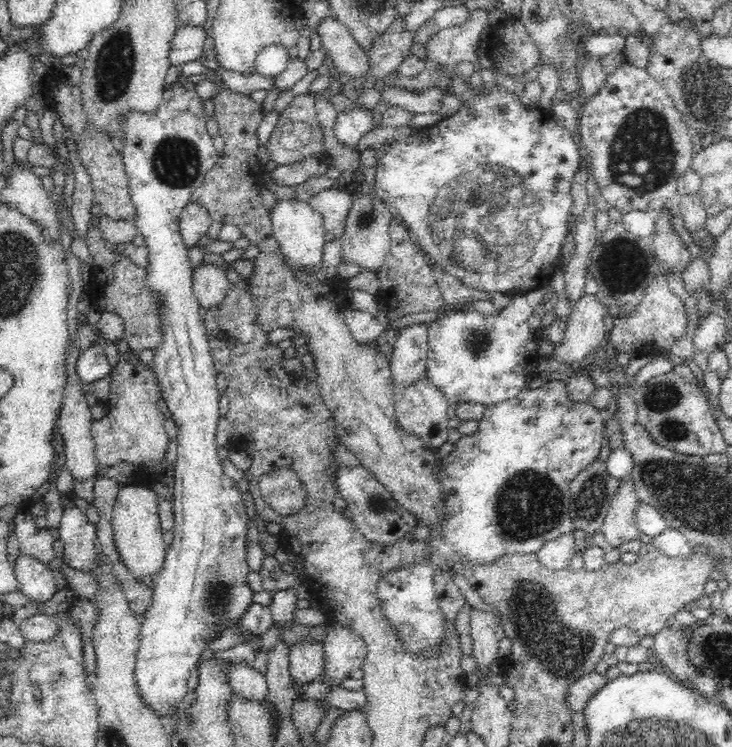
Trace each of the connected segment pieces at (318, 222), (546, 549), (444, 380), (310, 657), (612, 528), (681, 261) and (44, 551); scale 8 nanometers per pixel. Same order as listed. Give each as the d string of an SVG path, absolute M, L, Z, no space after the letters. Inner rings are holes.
M298 197L294 200L279 199L273 206L276 206L270 212L273 236L279 245L279 251L282 252L284 259L288 260L288 266L301 270L322 265L324 245L328 242L329 237L323 228L321 214L310 207L307 199L302 200Z
M572 532L562 533L542 545L542 548L536 553L537 559L541 561L542 566L550 568L553 571L558 569L567 569L570 567L572 556L581 546L576 541Z
M546 283L543 288L528 293L513 294L511 303L498 310L496 315L480 314L466 308L440 314L434 322L427 325L427 382L443 392L450 406L457 406L458 403L480 403L492 407L520 394L527 386L528 374L524 372L526 364L537 355L538 350L535 331L530 329L527 320L532 314L543 310L551 295L552 288Z
M296 641L289 646L289 671L293 681L305 685L320 678L323 672L323 643L320 641Z
M632 477L626 478L618 485L618 492L600 528L610 546L616 548L640 538L641 532L634 516L641 504L636 492L636 481Z
M665 208L659 210L659 217L656 220L656 228L650 242L653 246L654 256L660 273L663 274L663 268L666 268L666 274L672 272L681 276L694 258L685 248L680 234L672 226L672 213L667 212Z
M28 511L17 512L14 518L14 533L19 542L21 552L44 564L49 564L56 556L52 543L54 538L46 528L37 528Z

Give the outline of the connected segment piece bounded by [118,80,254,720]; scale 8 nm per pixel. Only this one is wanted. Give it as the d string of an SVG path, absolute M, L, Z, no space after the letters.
M176 80L175 83L168 85L163 92L163 99L159 103L159 107L153 113L146 113L140 111L130 111L119 118L121 129L123 130L123 144L120 144L119 151L122 157L123 170L127 174L127 188L130 193L131 202L135 207L135 227L138 232L144 236L145 247L148 248L148 266L146 270L146 287L152 293L152 298L156 301L156 314L159 315L159 328L160 328L160 344L152 350L154 352L154 369L153 373L156 374L157 385L162 390L161 395L164 396L165 402L168 402L171 418L175 421L178 427L177 431L177 460L175 461L175 483L173 485L174 494L174 514L176 514L176 522L173 524L173 541L166 549L166 556L160 568L151 576L153 586L151 587L151 604L145 610L145 619L141 624L141 639L139 642L137 652L137 662L135 668L135 677L137 680L138 691L141 693L141 698L145 701L158 714L158 717L163 720L170 713L173 713L173 707L178 706L187 695L188 689L188 676L190 672L200 661L200 655L208 646L208 640L222 636L223 630L226 627L232 626L249 610L249 607L254 603L254 592L248 588L246 584L246 576L248 576L248 566L246 566L246 532L248 532L248 514L246 513L246 506L244 506L244 496L238 490L238 483L224 474L223 461L218 458L218 450L216 446L216 425L218 422L219 410L218 401L220 400L220 392L216 387L215 365L212 364L213 355L209 348L209 340L206 336L206 327L203 323L202 310L198 304L196 296L193 294L193 269L190 260L188 260L189 248L182 240L181 231L179 228L180 216L191 201L191 194L199 187L202 186L206 173L217 163L220 154L214 147L214 140L212 135L206 129L206 119L208 116L204 111L204 99L194 90L186 88L186 83Z

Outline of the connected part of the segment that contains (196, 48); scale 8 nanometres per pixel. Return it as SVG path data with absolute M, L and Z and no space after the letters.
M179 24L176 34L172 40L169 52L169 61L171 65L183 65L200 58L206 50L204 46L205 37L208 32L204 26L193 27Z

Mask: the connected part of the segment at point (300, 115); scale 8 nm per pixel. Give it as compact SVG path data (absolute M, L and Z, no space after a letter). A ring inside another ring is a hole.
M310 94L296 95L287 108L279 114L279 121L265 144L270 160L276 162L277 166L296 164L308 156L319 156L320 160L325 160L324 131L317 121L315 103L316 99Z

